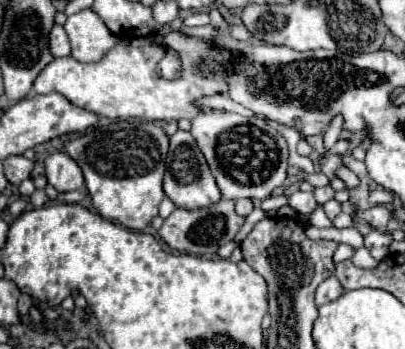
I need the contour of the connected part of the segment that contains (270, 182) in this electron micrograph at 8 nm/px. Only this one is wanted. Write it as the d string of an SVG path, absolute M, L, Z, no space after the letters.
M210 110L198 114L192 120L190 134L198 142L220 190L222 198L258 198L264 200L274 188L282 186L288 168L288 148L280 132L268 126L264 120L240 116L224 110Z

